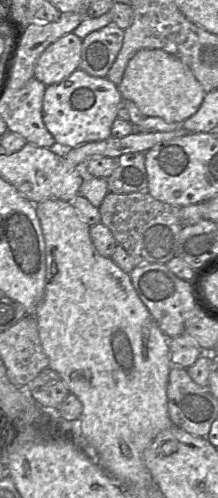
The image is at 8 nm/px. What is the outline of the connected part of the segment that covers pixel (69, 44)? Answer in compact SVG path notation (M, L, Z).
M73 32L50 44L38 58L34 78L46 86L58 84L80 68L82 39Z

